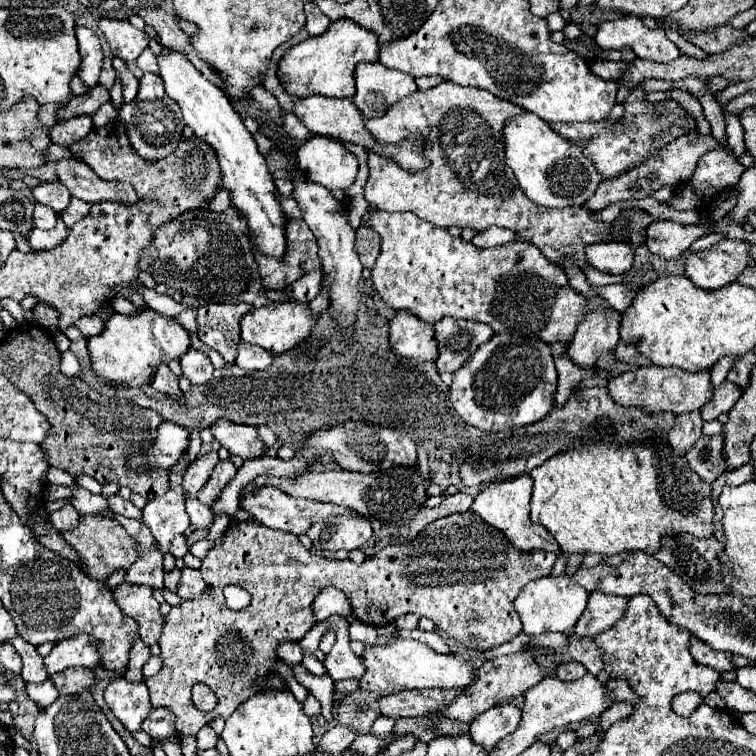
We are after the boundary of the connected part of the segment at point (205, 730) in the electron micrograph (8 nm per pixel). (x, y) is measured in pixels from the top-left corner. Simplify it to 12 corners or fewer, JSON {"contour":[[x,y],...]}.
{"contour":[[210,725],[196,735],[198,749],[216,747],[220,737]]}

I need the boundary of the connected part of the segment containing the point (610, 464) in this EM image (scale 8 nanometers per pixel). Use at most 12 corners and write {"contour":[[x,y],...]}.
{"contour":[[666,441],[532,469],[566,555],[714,537],[712,489]]}

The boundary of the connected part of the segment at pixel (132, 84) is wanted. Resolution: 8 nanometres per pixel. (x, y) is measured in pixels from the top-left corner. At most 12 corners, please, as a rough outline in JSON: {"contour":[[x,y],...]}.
{"contour":[[114,57],[114,69],[122,81],[124,103],[134,101],[138,79],[122,59]]}

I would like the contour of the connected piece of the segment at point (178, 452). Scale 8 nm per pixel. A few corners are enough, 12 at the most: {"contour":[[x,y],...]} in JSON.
{"contour":[[162,421],[146,453],[130,455],[132,469],[172,467],[190,447],[190,431]]}

